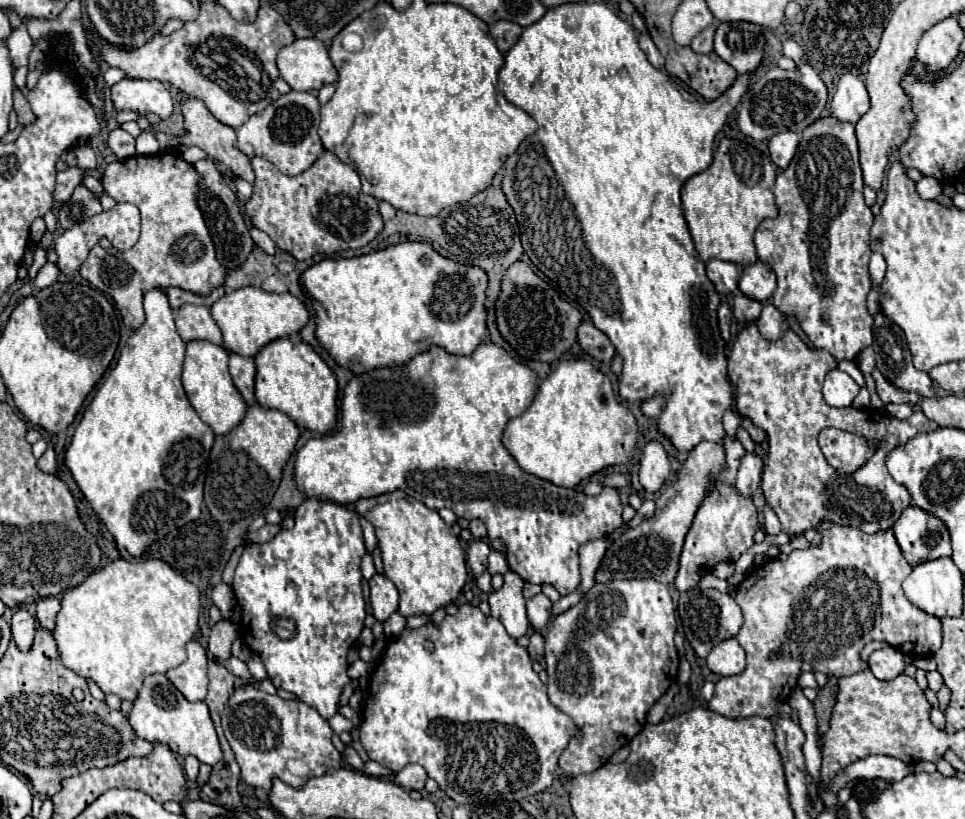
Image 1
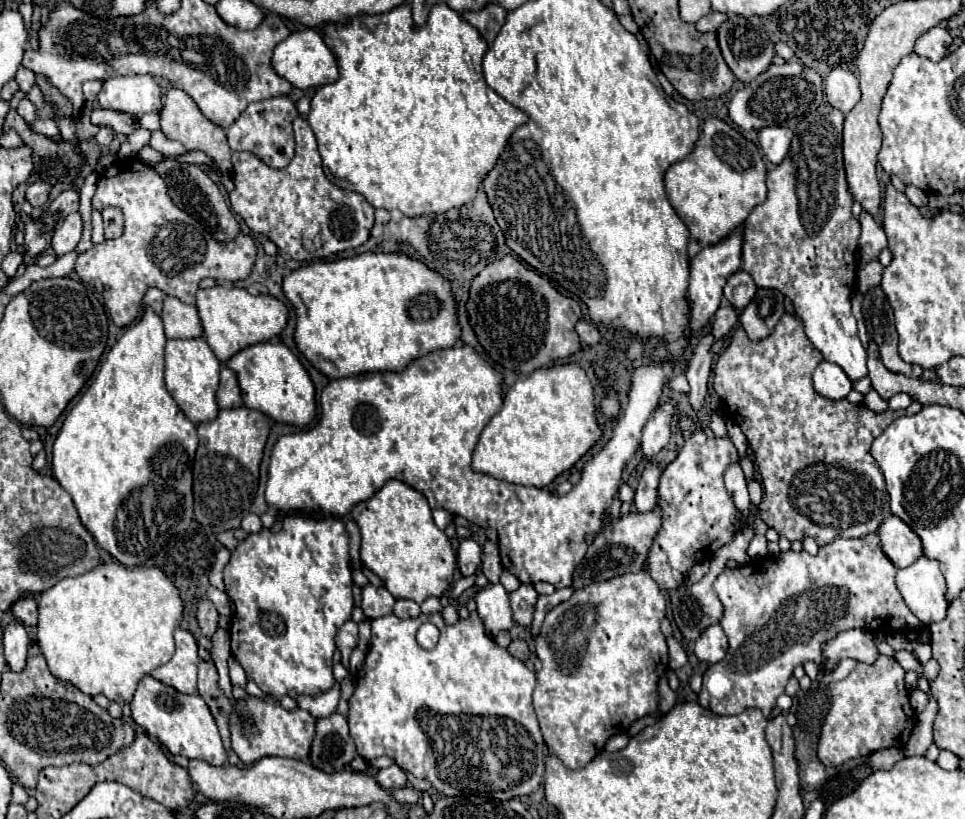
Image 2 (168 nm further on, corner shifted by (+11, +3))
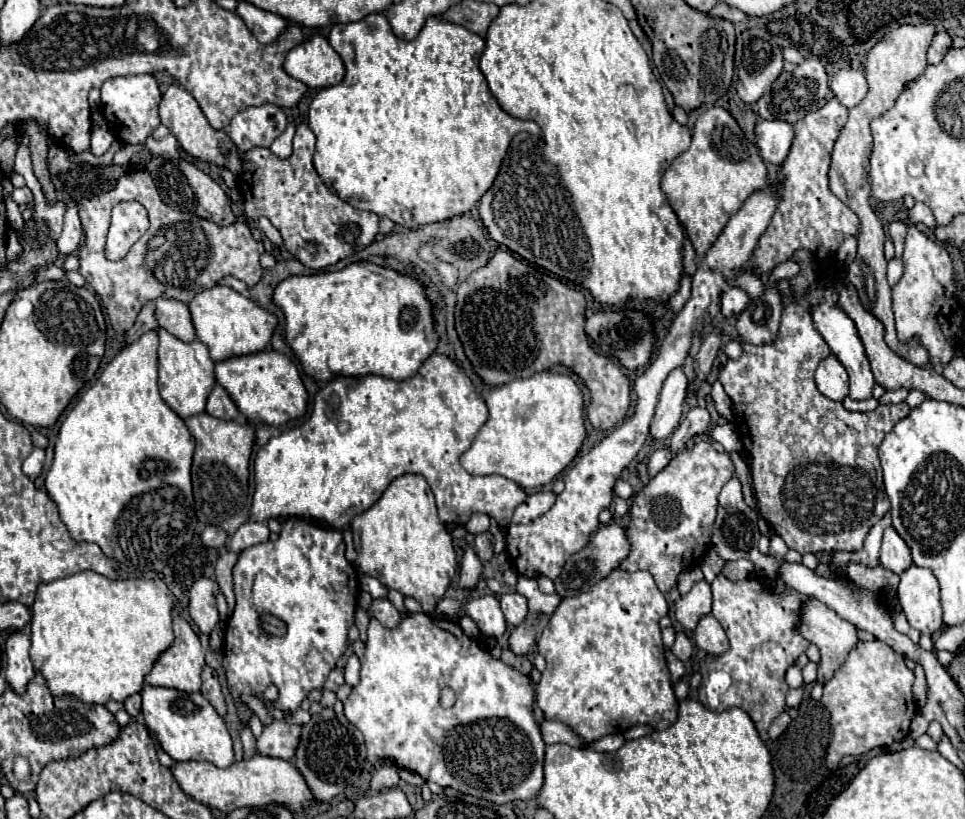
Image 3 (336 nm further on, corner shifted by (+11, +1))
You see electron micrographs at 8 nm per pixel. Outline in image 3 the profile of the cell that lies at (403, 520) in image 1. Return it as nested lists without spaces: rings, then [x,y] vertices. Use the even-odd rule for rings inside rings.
[[[415,473],[397,477],[371,509],[351,521],[351,531],[357,567],[389,589],[405,597],[415,597],[421,601],[423,611],[433,615],[437,601],[443,597],[457,571],[457,556],[451,533],[437,517],[435,497],[425,477]]]

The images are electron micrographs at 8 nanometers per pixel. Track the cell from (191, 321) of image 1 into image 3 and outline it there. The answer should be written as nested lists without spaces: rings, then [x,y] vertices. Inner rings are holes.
[[[155,299],[155,317],[159,327],[167,329],[171,335],[175,335],[181,341],[193,341],[195,339],[195,327],[191,321],[189,307],[175,299]]]

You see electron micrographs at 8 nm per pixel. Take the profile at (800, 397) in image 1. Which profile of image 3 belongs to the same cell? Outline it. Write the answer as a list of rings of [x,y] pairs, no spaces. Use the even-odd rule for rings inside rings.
[[[789,303],[783,307],[781,329],[771,345],[755,347],[745,341],[741,341],[741,345],[743,355],[725,363],[719,371],[719,381],[733,401],[741,441],[745,441],[745,435],[749,437],[751,485],[761,517],[783,537],[789,549],[801,555],[817,551],[859,551],[869,529],[889,511],[877,449],[893,425],[909,415],[909,405],[879,405],[869,413],[853,413],[841,403],[821,395],[813,375],[821,359],[831,355],[831,349],[813,327],[813,319],[805,305]]]

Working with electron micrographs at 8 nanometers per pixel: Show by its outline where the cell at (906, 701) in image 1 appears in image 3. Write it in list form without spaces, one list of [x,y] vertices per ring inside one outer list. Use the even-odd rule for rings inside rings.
[[[859,641],[841,669],[825,683],[821,705],[831,715],[833,739],[827,747],[827,767],[837,769],[841,757],[861,755],[873,747],[889,747],[909,735],[909,723],[917,713],[911,693],[915,675],[905,665],[905,657],[883,641]]]

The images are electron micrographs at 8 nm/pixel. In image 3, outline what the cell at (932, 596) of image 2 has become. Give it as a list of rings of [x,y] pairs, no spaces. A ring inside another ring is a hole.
[[[911,565],[899,581],[901,609],[913,629],[921,635],[935,635],[943,627],[939,583],[931,569]]]

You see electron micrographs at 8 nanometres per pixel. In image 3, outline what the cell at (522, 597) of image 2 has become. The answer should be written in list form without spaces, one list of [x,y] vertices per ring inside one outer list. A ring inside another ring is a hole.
[[[503,593],[499,597],[501,611],[509,625],[519,625],[527,615],[527,599],[519,593]]]

